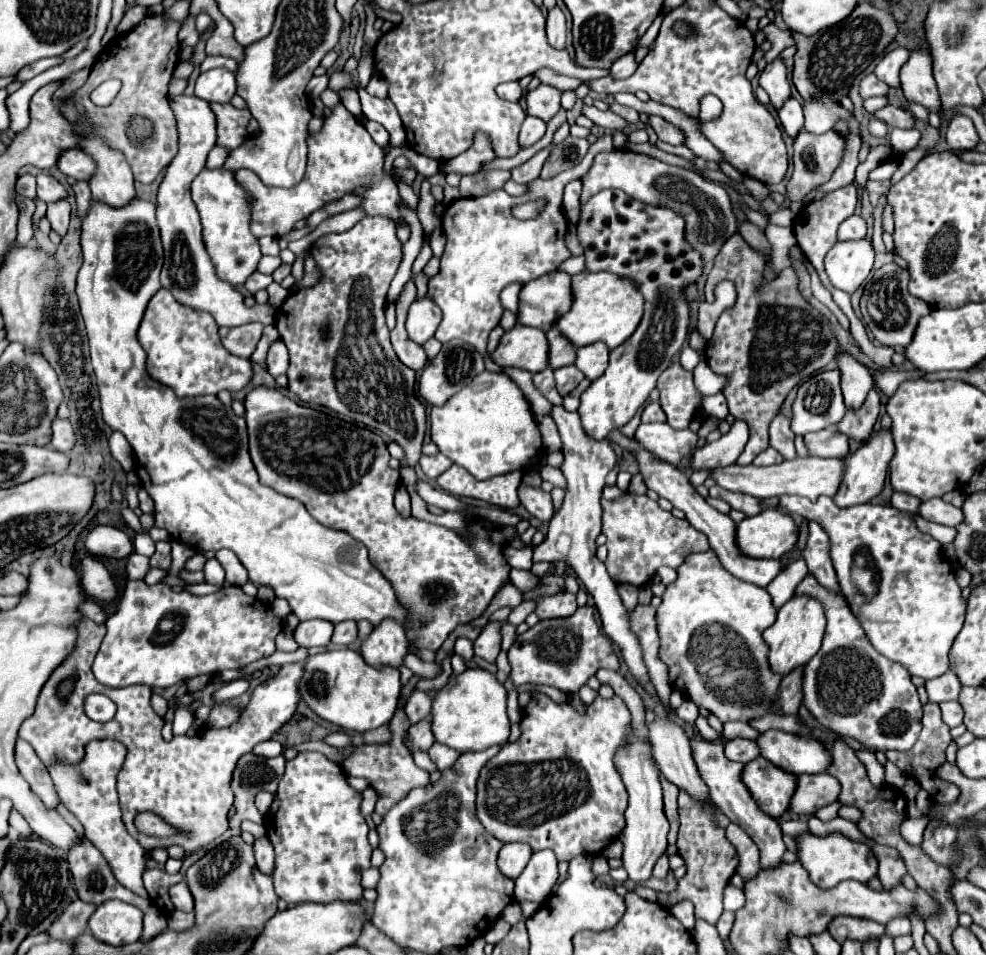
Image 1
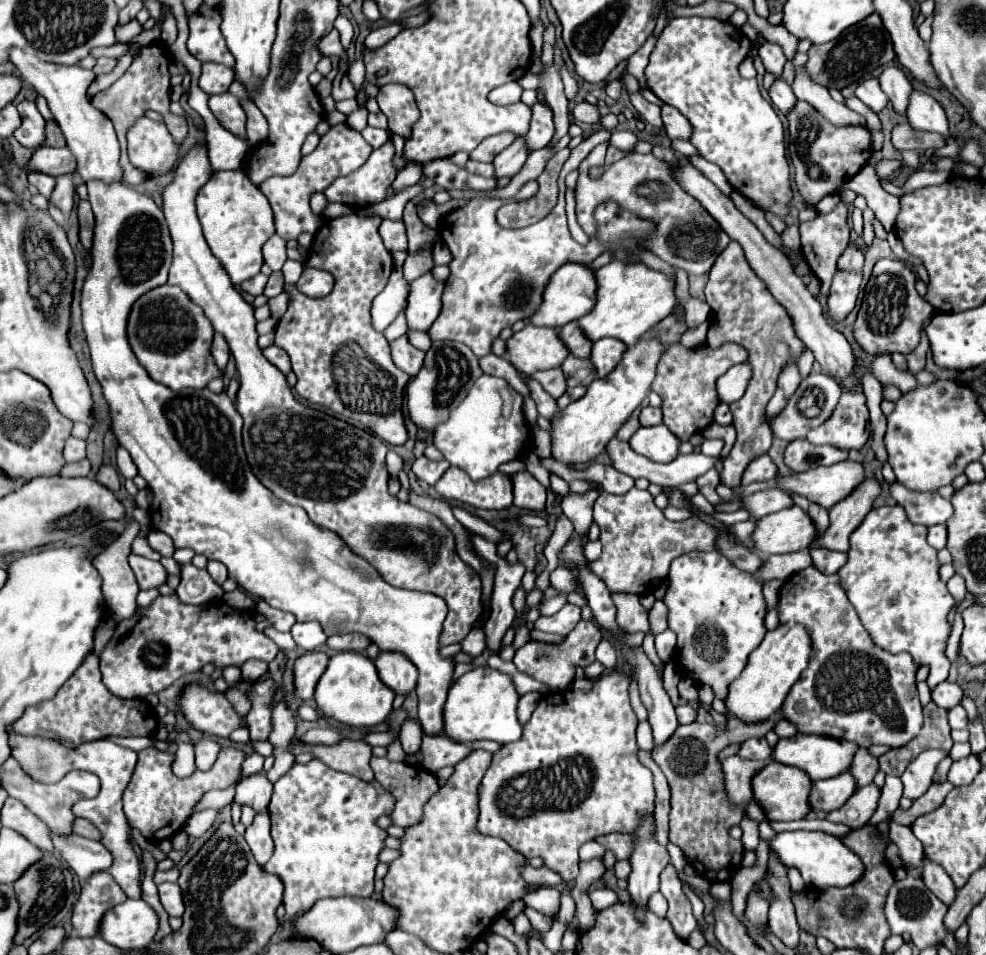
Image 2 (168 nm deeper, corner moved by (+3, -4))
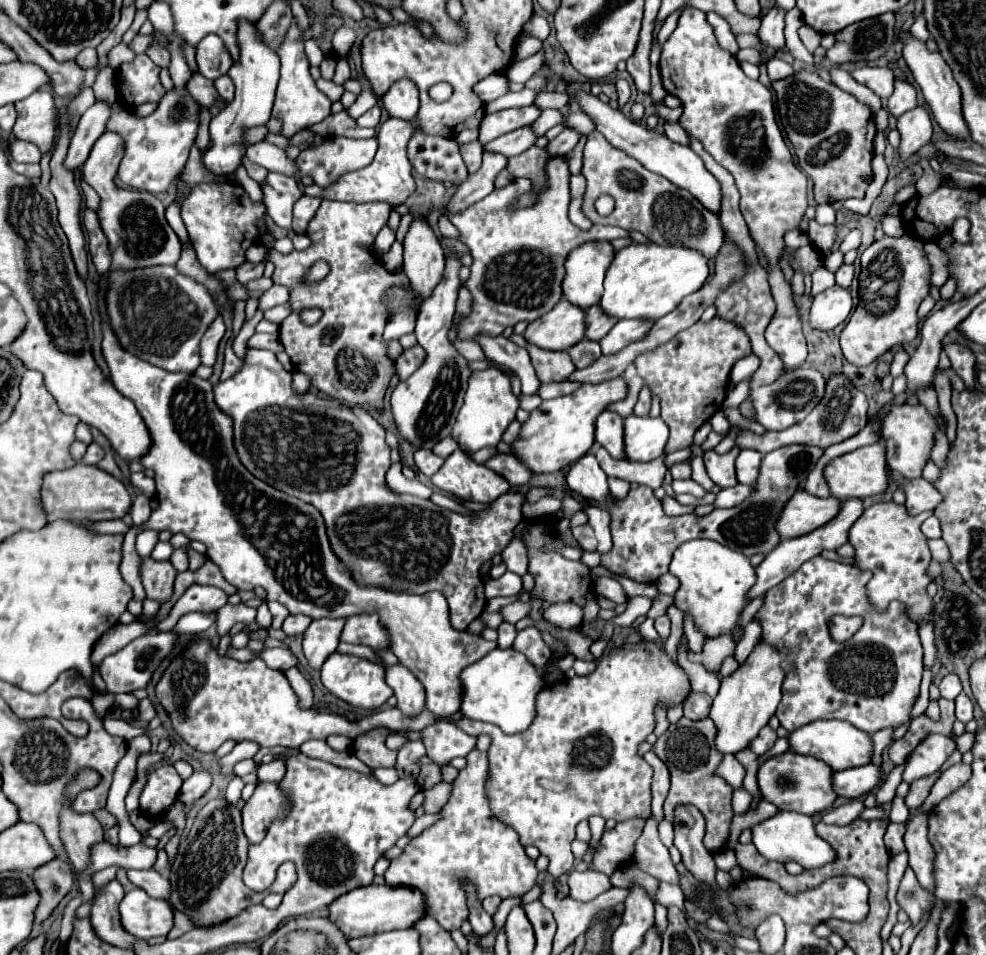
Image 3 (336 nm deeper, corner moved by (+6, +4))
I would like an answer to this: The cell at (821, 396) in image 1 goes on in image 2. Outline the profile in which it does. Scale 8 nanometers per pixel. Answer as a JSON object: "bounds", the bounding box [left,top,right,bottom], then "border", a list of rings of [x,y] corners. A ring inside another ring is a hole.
{"bounds":[772,374,842,442],"border":[[[810,374],[808,378],[804,378],[798,386],[798,390],[794,392],[794,396],[790,398],[788,406],[772,420],[772,432],[776,438],[792,442],[796,438],[804,438],[812,428],[820,426],[822,422],[826,422],[830,418],[830,414],[834,412],[838,398],[842,394],[842,388],[838,386],[838,382],[828,376],[828,374]]]}

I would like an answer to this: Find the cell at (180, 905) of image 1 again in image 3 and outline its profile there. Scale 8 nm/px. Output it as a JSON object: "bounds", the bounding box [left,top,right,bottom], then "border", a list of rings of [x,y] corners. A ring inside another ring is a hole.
{"bounds":[127,870,169,898],"border":[[[127,870],[127,878],[153,898],[169,898],[169,880],[157,870]]]}

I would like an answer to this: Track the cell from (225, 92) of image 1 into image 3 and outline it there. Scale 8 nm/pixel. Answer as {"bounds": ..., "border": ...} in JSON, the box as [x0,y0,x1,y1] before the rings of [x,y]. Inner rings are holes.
{"bounds":[195,34,233,80],"border":[[[209,34],[207,38],[203,38],[199,46],[195,46],[195,50],[199,72],[209,80],[217,80],[233,66],[231,54],[227,54],[227,48],[223,46],[223,40],[217,34]]]}

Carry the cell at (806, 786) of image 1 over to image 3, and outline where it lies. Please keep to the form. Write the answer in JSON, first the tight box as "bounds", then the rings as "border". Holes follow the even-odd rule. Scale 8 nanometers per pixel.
{"bounds":[833,764,883,798],"border":[[[867,764],[859,768],[849,768],[833,774],[833,788],[839,796],[847,798],[861,798],[869,794],[873,788],[877,788],[883,780],[881,766]]]}

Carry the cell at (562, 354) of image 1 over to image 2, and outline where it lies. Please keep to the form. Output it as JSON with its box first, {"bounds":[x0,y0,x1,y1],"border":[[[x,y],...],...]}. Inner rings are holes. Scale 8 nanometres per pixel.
{"bounds":[558,322,592,358],"border":[[[570,322],[570,324],[562,326],[558,330],[558,336],[562,338],[564,346],[570,350],[572,356],[576,356],[576,358],[588,358],[590,356],[592,342],[588,338],[584,338],[584,334],[578,330],[576,322]]]}

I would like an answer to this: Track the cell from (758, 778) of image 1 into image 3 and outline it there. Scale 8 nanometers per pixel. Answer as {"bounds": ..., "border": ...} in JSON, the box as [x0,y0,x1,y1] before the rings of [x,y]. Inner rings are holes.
{"bounds":[757,750,837,816],"border":[[[787,750],[775,758],[767,758],[767,762],[763,762],[759,766],[757,782],[759,782],[759,790],[761,790],[763,798],[769,800],[771,804],[775,804],[779,810],[813,816],[813,814],[823,812],[825,808],[829,808],[837,798],[837,794],[831,786],[831,774],[833,774],[833,770],[825,762],[821,762],[813,756],[803,756],[793,750]]]}

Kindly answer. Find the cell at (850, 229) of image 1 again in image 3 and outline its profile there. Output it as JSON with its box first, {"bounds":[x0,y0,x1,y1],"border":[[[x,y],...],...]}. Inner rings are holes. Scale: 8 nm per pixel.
{"bounds":[835,264,853,290],"border":[[[843,264],[843,266],[837,270],[835,278],[837,278],[837,284],[839,284],[839,286],[843,286],[845,290],[849,290],[851,280],[853,280],[853,266],[845,266],[845,264]]]}

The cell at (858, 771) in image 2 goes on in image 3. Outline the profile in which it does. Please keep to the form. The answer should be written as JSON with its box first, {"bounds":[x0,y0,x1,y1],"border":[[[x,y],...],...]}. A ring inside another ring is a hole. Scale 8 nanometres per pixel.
{"bounds":[873,728,895,766],"border":[[[887,728],[887,730],[879,730],[879,732],[873,734],[873,744],[875,744],[873,764],[881,766],[881,754],[883,754],[883,750],[891,744],[891,740],[893,740],[893,732],[895,732],[895,728]]]}

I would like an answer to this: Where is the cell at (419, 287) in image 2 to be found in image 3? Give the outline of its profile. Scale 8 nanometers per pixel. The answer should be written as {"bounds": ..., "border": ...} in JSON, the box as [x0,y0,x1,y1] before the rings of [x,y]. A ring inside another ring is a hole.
{"bounds":[403,216,445,296],"border":[[[419,216],[411,222],[403,240],[403,258],[403,270],[409,276],[411,286],[423,296],[429,296],[443,276],[445,260],[439,238],[427,218]]]}

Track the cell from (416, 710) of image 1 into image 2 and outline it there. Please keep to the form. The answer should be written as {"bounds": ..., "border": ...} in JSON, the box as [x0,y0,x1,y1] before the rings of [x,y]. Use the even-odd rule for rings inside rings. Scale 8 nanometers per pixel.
{"bounds":[400,718,422,754],"border":[[[406,718],[400,730],[400,742],[406,754],[414,754],[422,742],[422,728],[414,718]]]}

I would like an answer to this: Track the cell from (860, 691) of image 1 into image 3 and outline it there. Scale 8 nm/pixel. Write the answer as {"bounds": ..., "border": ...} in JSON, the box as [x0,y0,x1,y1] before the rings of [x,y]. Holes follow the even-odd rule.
{"bounds":[755,556,923,734],"border":[[[815,556],[765,592],[763,606],[755,614],[761,624],[761,642],[787,648],[787,654],[793,654],[793,666],[789,676],[785,676],[783,698],[775,712],[781,726],[789,732],[815,720],[835,718],[873,734],[909,720],[923,674],[923,648],[917,624],[907,618],[901,602],[891,602],[887,610],[873,608],[867,598],[869,578],[871,572],[857,566]],[[835,614],[863,618],[857,634],[841,644],[827,630],[827,622]]]}

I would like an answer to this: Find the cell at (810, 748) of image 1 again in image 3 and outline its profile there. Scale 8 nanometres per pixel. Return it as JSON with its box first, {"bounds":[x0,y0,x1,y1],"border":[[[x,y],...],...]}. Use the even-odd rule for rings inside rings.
{"bounds":[789,720,871,772],"border":[[[815,720],[791,732],[789,742],[791,742],[791,750],[797,750],[799,754],[805,754],[805,756],[819,758],[825,764],[829,764],[835,772],[871,762],[871,736],[843,720]]]}

